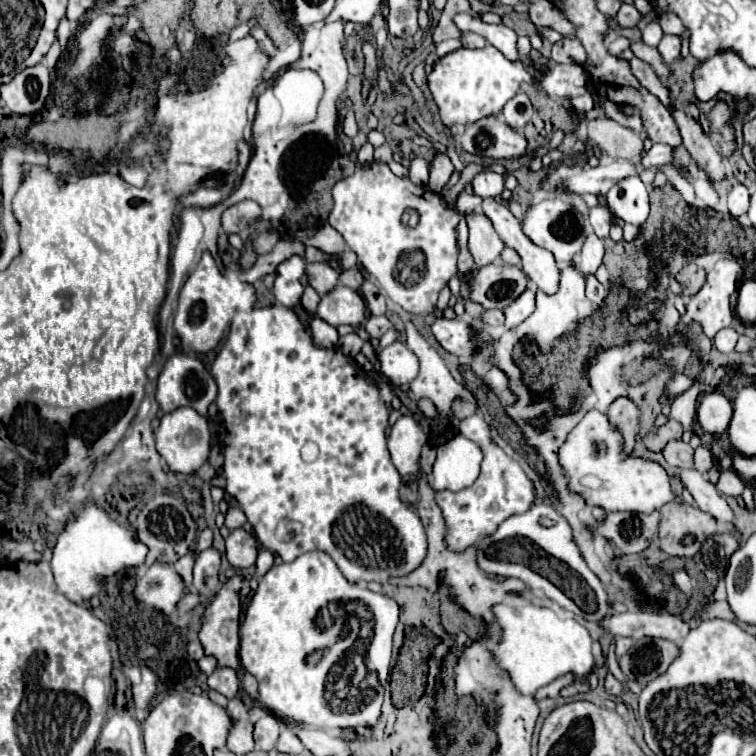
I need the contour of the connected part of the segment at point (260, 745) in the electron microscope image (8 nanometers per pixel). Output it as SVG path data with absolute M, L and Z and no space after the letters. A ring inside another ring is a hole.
M276 717L256 721L256 723L254 723L256 749L272 751L272 749L276 747L276 741L278 741L278 729L280 729L280 721L278 721Z

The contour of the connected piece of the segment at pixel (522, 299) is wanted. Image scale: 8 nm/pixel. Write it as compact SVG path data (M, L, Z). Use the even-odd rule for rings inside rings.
M526 289L518 299L514 299L514 301L504 309L504 315L506 315L504 327L506 327L506 329L512 329L512 327L520 325L526 317L532 315L534 309L536 309L536 295L534 295L532 289Z

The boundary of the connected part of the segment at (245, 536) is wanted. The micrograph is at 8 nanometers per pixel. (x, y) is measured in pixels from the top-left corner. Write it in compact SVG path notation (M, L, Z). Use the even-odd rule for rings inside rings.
M234 529L226 537L226 557L232 567L244 569L256 563L258 543L256 537L244 529Z

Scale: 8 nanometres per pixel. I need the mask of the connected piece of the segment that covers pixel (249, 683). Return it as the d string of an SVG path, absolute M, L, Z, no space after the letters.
M244 673L244 677L242 677L242 689L244 689L252 699L258 699L258 685L256 685L256 679L254 679L250 673Z

